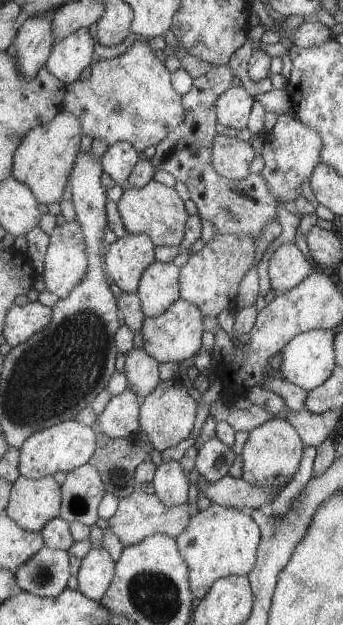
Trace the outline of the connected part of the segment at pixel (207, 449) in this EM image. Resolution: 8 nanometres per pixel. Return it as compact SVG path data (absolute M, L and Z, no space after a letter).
M218 438L202 443L195 458L195 467L200 475L209 482L228 476L235 458L234 450L224 445Z

